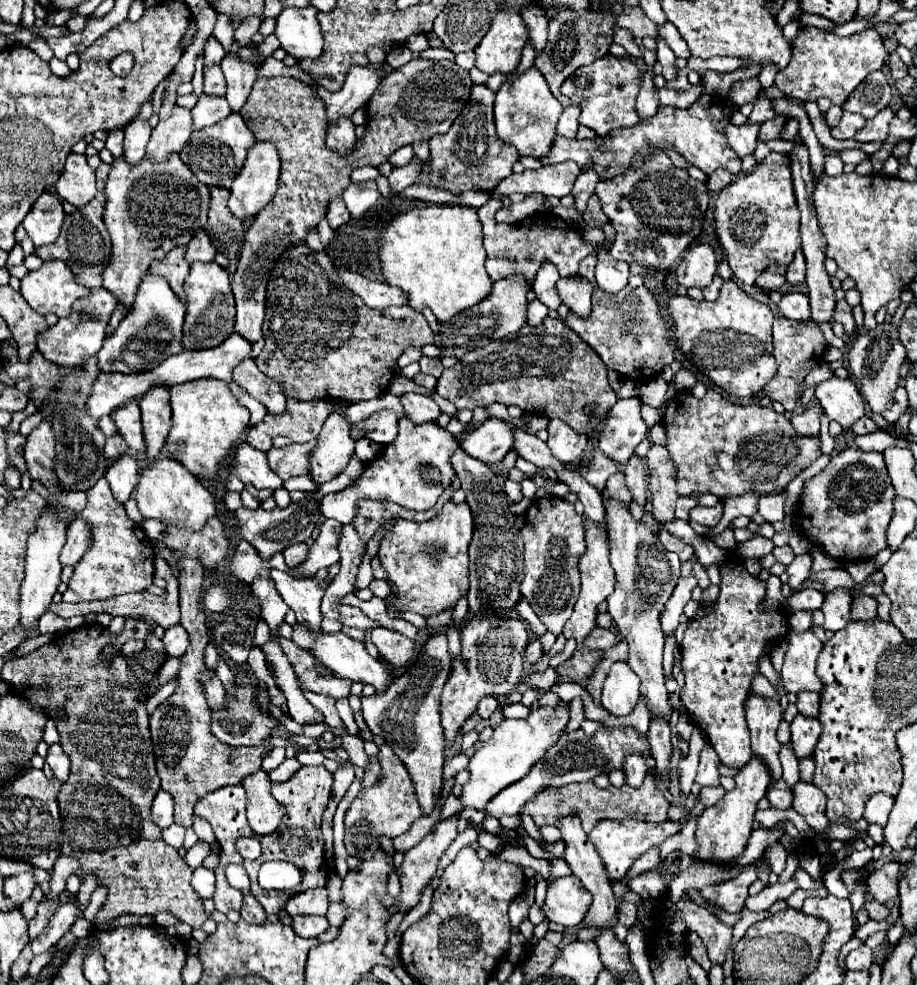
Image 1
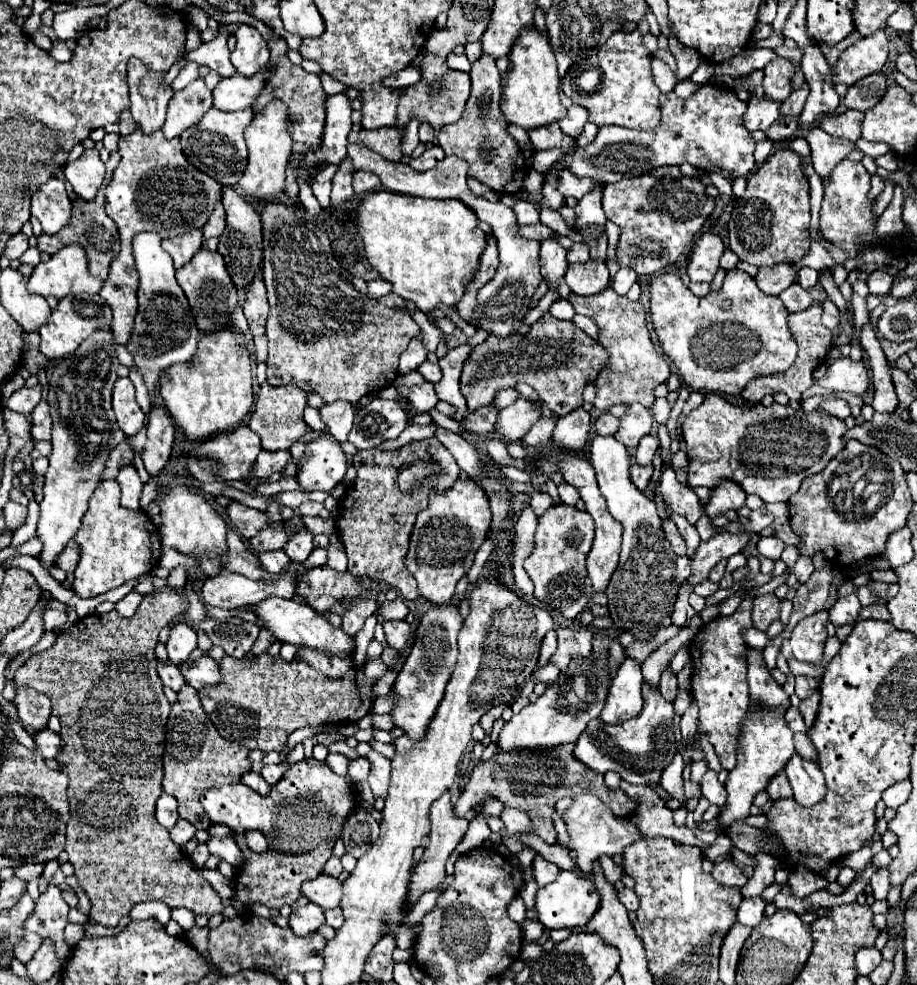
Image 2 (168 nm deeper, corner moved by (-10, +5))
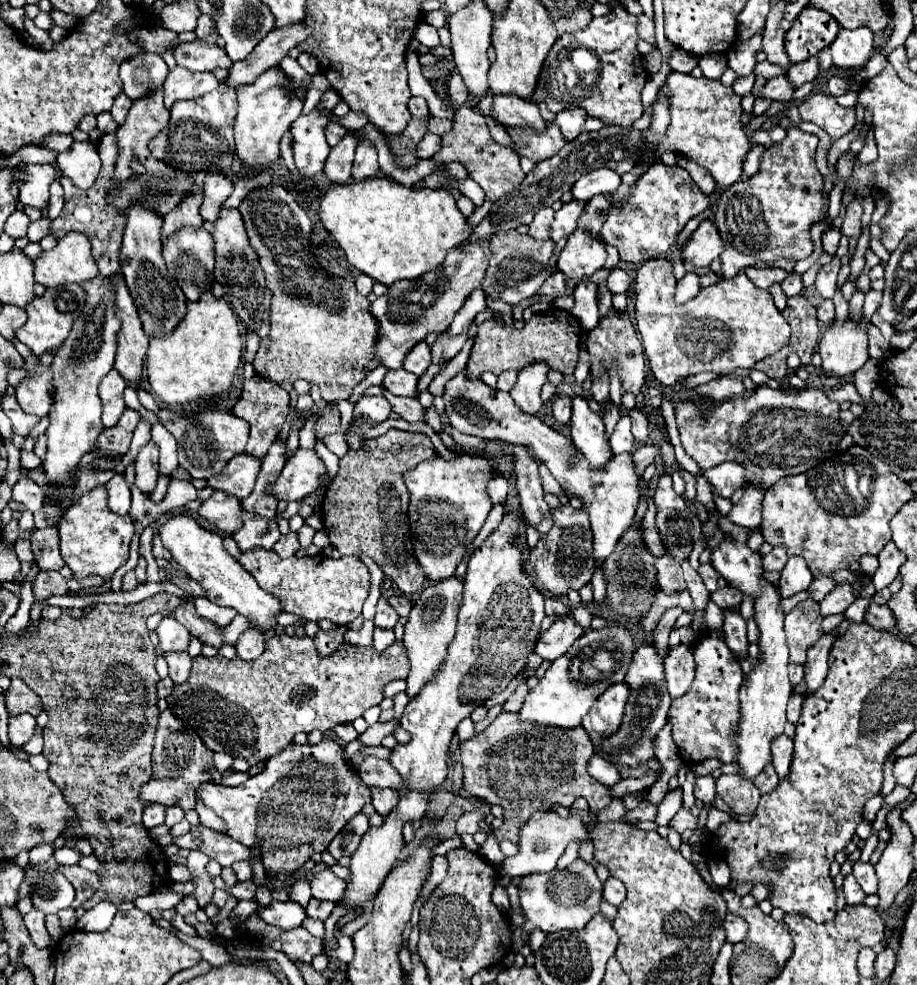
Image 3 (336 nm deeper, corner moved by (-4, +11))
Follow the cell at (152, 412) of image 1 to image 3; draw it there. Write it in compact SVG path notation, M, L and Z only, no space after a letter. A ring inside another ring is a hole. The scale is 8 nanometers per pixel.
M149 441L147 445L141 447L137 459L135 459L135 469L137 469L137 475L135 475L135 485L145 493L149 495L153 489L155 489L155 483L157 483L157 461L159 461L159 447Z

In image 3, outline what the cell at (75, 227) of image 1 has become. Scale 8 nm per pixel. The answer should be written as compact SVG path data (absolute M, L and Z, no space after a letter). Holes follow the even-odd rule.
M115 133L103 135L97 143L97 151L101 155L103 167L101 167L101 173L99 173L99 177L97 177L97 181L93 183L91 189L81 191L77 187L73 187L73 183L69 183L67 177L61 177L61 185L65 189L65 207L63 207L61 215L49 223L49 235L53 235L55 239L61 239L69 231L83 233L91 241L93 259L99 267L99 275L101 277L111 277L113 273L119 271L119 249L121 249L123 227L125 227L125 215L117 213L107 203L107 197L105 197L105 193L107 193L107 189L111 187L111 181L113 181L113 167L115 167L115 159L117 159L117 137L115 137Z

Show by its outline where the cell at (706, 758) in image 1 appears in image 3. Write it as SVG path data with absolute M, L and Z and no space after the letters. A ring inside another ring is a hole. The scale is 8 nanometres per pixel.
M705 775L705 777L699 777L697 783L695 783L695 797L707 805L713 805L715 803L715 779L711 775Z

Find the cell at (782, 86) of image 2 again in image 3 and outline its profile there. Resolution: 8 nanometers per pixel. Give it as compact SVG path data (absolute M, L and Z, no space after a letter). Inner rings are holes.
M781 1L777 7L769 11L765 33L763 33L763 51L767 53L767 61L773 65L779 65L781 69L789 69L791 61L785 53L785 31L781 29L781 19L785 11L785 1Z

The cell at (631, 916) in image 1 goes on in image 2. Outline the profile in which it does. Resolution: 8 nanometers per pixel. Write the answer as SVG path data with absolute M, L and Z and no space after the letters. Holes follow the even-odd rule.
M623 887L621 891L617 891L617 897L619 897L619 901L627 907L627 911L637 911L637 907L639 907L639 897L635 895L633 889Z

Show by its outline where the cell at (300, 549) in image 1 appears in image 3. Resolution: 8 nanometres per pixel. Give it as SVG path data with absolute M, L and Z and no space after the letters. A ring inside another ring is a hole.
M291 531L291 533L283 535L283 537L275 543L273 551L275 551L281 559L287 559L287 557L293 557L299 547L301 547L301 545L299 545L299 537L297 537L295 531Z

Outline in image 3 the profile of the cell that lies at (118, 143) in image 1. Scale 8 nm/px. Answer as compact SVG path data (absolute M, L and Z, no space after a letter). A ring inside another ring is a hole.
M121 93L121 95L115 99L113 109L111 109L111 115L113 115L113 119L115 119L117 125L121 125L121 123L125 121L129 109L131 109L131 101L129 101L129 97L125 97L125 93Z

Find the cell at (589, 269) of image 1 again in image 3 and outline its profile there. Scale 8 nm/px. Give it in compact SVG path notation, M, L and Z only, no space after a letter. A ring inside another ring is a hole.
M603 195L593 197L587 203L587 209L579 219L579 227L589 231L593 237L599 237L601 235L601 225L607 219L607 211L609 211L609 203L605 201L605 197Z

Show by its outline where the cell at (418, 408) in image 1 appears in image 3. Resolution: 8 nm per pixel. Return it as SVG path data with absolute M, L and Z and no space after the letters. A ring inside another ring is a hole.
M395 369L395 371L389 371L387 377L385 377L385 387L387 391L391 391L393 395L405 395L405 397L417 397L419 391L417 391L417 383L419 383L419 377L405 371L405 369Z

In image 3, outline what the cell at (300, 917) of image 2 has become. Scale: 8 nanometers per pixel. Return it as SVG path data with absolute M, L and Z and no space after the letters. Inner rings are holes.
M271 901L269 907L259 907L257 911L261 915L261 919L265 919L269 925L281 927L281 929L295 929L303 923L303 919L307 917L305 907L295 903L295 901L287 901L287 903L279 903L279 901Z

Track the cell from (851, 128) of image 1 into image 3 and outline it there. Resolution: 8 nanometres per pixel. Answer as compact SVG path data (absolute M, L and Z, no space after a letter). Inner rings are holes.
M815 93L799 105L799 115L803 121L819 125L831 139L839 139L855 127L855 109L841 107L835 97L825 93Z

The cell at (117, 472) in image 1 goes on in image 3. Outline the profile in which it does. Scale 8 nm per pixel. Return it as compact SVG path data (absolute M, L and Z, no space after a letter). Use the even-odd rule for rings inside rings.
M119 473L105 487L109 493L109 509L119 515L127 515L131 507L131 491L125 483L125 477Z

